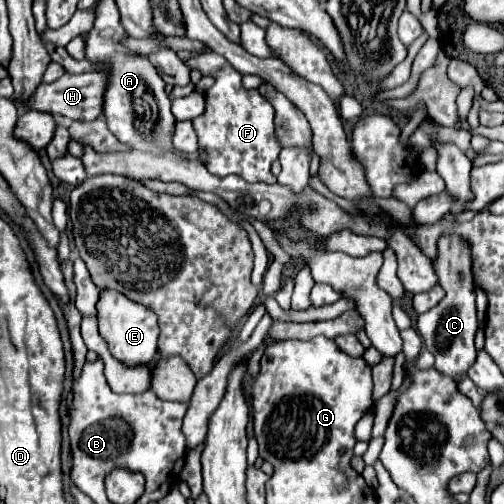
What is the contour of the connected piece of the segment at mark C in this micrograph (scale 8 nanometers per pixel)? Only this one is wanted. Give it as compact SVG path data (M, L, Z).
M443 236L439 240L439 256L433 262L439 284L447 292L445 298L425 314L419 314L417 330L425 342L427 350L433 350L435 370L443 376L459 382L477 358L473 338L477 332L477 310L475 310L475 284L471 274L471 256L469 246L459 236Z

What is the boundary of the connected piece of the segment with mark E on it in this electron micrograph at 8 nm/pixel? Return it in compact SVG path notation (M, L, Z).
M101 290L97 310L99 310L99 332L105 338L109 352L119 362L123 362L125 366L147 366L153 362L157 354L157 336L159 336L155 312L113 290Z

